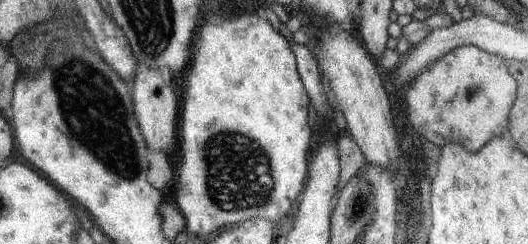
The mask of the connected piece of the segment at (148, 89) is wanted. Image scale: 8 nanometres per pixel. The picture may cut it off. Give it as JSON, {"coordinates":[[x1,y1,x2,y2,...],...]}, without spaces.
{"coordinates":[[137,65,137,72,131,84,132,101,137,124,141,129,141,136,147,142,151,152,163,152,167,155,177,140,175,135,175,120,177,120,177,98,164,71]]}

